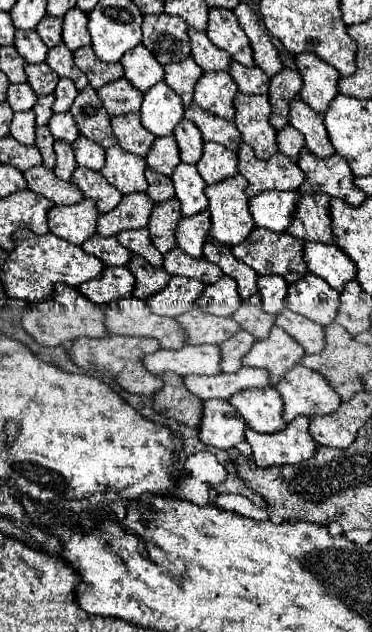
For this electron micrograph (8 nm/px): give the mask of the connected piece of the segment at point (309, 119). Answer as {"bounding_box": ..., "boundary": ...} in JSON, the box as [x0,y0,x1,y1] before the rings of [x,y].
{"bounding_box":[290,100,336,158],"boundary":[[[302,100],[290,102],[290,124],[304,134],[306,148],[312,154],[320,158],[328,158],[336,154],[332,148],[332,142],[328,140],[328,132],[324,128],[324,116],[314,112],[306,102]]]}

